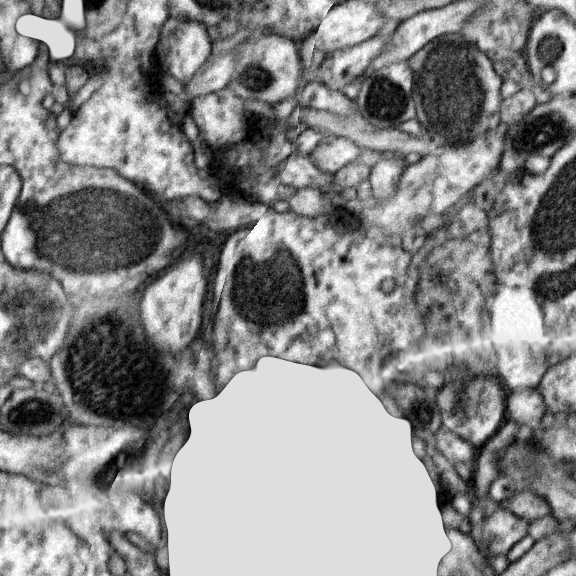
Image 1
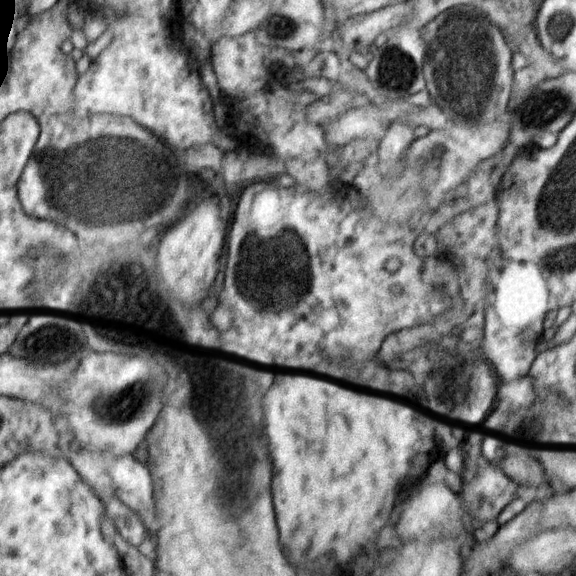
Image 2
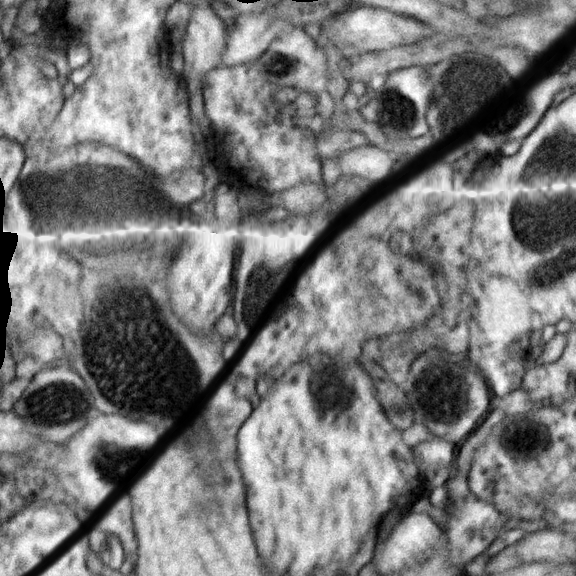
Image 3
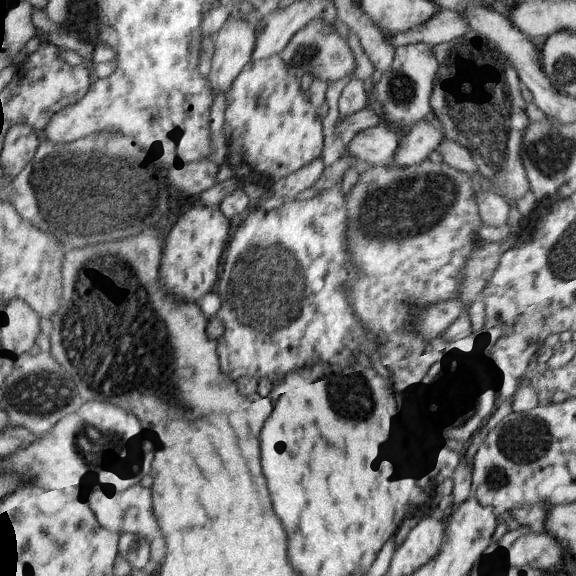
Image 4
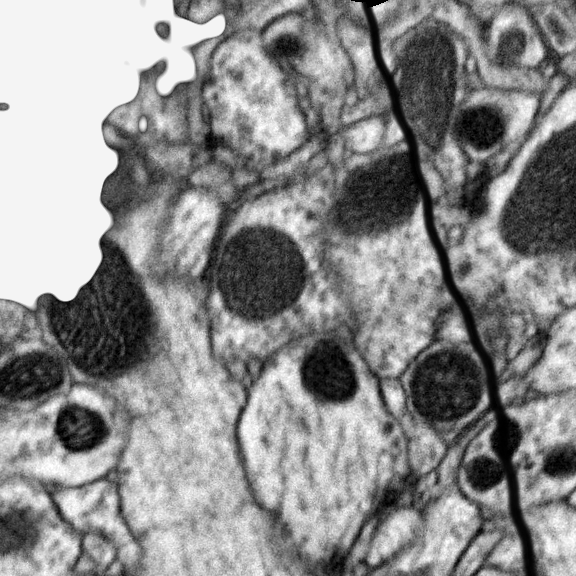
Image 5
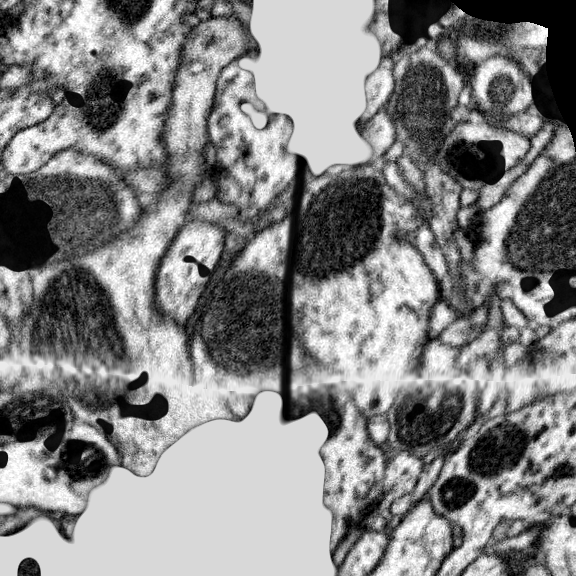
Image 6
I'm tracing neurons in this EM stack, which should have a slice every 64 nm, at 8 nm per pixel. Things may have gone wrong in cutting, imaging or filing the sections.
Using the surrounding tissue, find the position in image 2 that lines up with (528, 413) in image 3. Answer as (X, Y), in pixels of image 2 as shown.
(535, 400)

